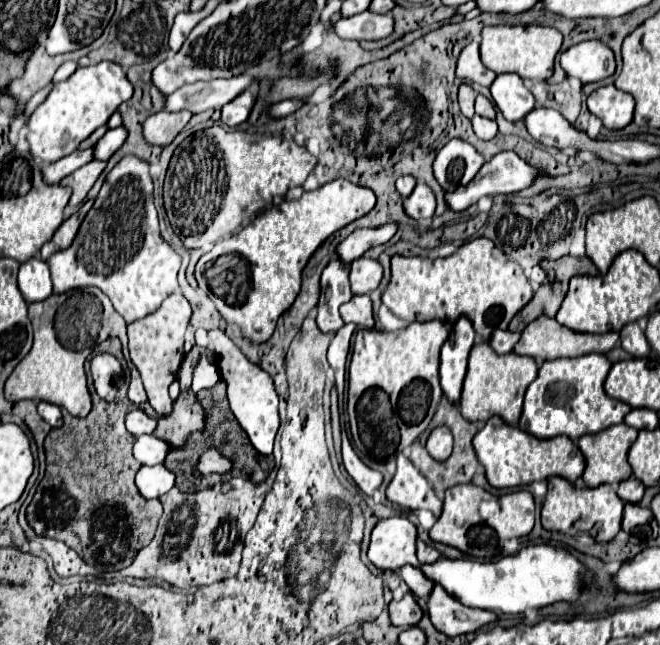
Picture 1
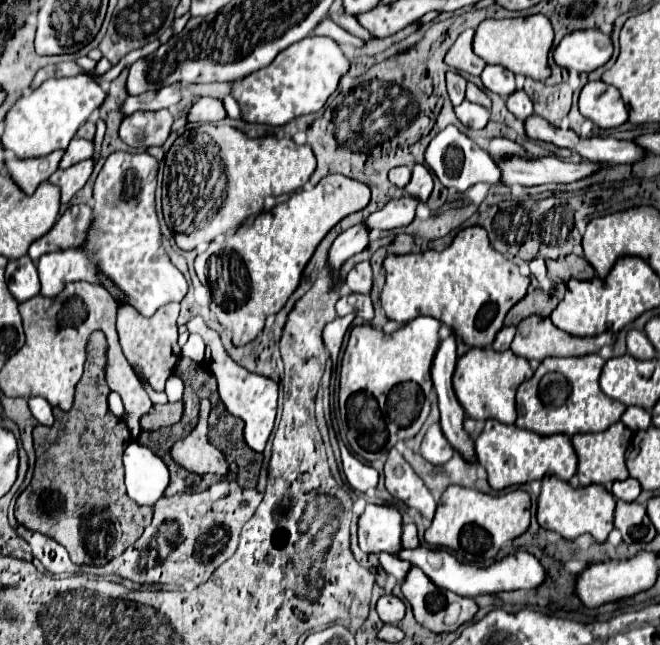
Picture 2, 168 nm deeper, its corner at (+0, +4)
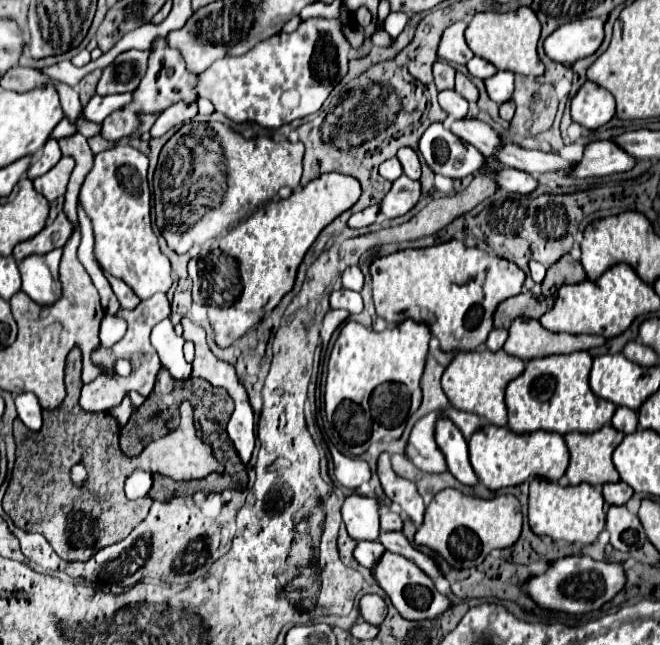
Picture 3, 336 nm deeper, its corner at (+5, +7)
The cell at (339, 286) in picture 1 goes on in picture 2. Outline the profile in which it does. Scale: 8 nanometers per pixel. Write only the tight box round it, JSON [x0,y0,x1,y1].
[327,224,369,288]

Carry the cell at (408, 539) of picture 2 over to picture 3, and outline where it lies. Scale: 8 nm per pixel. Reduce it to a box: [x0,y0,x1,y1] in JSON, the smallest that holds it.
[380,505,402,531]

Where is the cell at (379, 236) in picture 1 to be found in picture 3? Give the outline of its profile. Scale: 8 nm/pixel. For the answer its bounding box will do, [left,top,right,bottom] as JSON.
[380,175,420,219]

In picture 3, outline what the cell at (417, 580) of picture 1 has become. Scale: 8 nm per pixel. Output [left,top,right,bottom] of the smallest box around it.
[354,541,384,569]

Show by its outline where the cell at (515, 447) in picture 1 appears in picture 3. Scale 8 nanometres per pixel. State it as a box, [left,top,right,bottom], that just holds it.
[468,425,568,491]

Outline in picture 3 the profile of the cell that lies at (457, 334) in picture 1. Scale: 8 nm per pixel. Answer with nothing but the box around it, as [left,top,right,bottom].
[436,417,478,487]

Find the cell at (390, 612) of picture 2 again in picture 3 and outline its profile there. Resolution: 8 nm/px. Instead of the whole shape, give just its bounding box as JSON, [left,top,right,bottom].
[360,595,386,625]

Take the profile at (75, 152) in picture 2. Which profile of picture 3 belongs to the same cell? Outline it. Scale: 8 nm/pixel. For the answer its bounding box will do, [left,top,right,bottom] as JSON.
[28,141,62,179]

